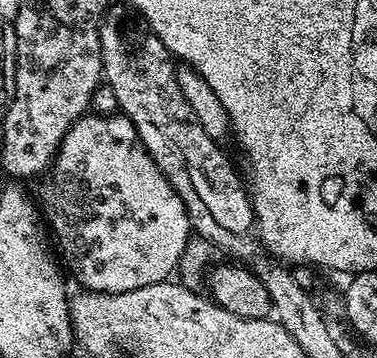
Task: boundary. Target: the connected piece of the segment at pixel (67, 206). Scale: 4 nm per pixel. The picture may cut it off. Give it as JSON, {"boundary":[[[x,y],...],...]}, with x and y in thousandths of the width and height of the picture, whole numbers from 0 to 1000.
{"boundary":[[[228,313],[175,369],[162,394],[162,411],[154,413],[151,433],[141,441],[141,461],[130,466],[125,483],[117,489],[114,506],[119,511],[109,520],[109,553],[103,550],[103,575],[114,589],[117,617],[125,623],[138,662],[146,668],[146,687],[156,709],[156,696],[162,696],[164,712],[159,709],[159,718],[167,723],[167,732],[167,718],[172,718],[175,735],[170,732],[170,740],[178,746],[178,754],[178,740],[183,740],[186,760],[215,785],[212,796],[223,807],[249,810],[265,821],[313,821],[316,816],[347,816],[358,804],[390,804],[390,793],[435,788],[456,768],[448,765],[456,754],[462,763],[477,746],[491,684],[501,679],[507,662],[501,606],[491,589],[485,559],[464,536],[464,525],[454,525],[443,492],[432,492],[432,480],[411,458],[411,447],[401,447],[390,413],[374,405],[374,391],[363,380],[363,363],[353,355],[342,330],[318,313],[297,313],[300,318],[247,316]]]}

